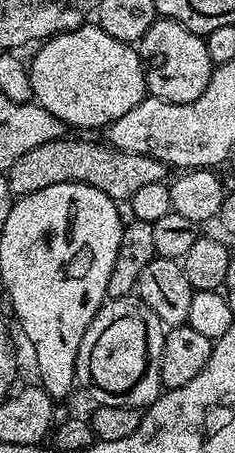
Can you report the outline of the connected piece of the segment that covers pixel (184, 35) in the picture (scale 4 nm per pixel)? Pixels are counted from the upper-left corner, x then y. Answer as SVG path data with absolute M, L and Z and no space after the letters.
M158 17L151 25L151 29L147 29L147 33L143 33L139 44L139 54L141 62L145 64L146 92L152 98L171 101L172 103L195 101L195 97L199 97L207 89L215 70L215 64L213 64L211 57L207 53L204 38L196 35L191 29L179 25L174 19Z

